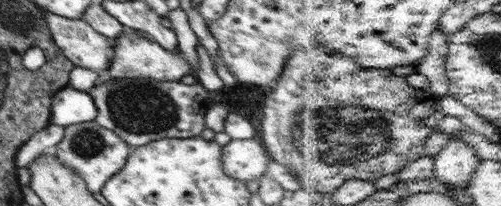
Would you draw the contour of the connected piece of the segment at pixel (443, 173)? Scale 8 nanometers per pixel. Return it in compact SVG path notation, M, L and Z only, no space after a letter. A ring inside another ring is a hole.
M451 138L450 144L436 160L437 179L466 189L483 162L482 158L476 155L472 145L455 138Z

